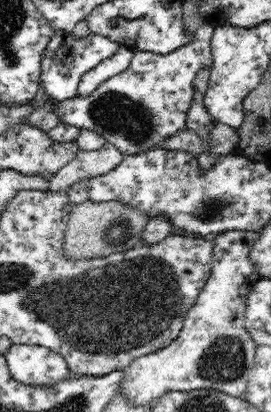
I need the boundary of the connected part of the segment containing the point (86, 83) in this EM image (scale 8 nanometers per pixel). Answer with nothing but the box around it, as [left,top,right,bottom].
[76,45,133,96]

